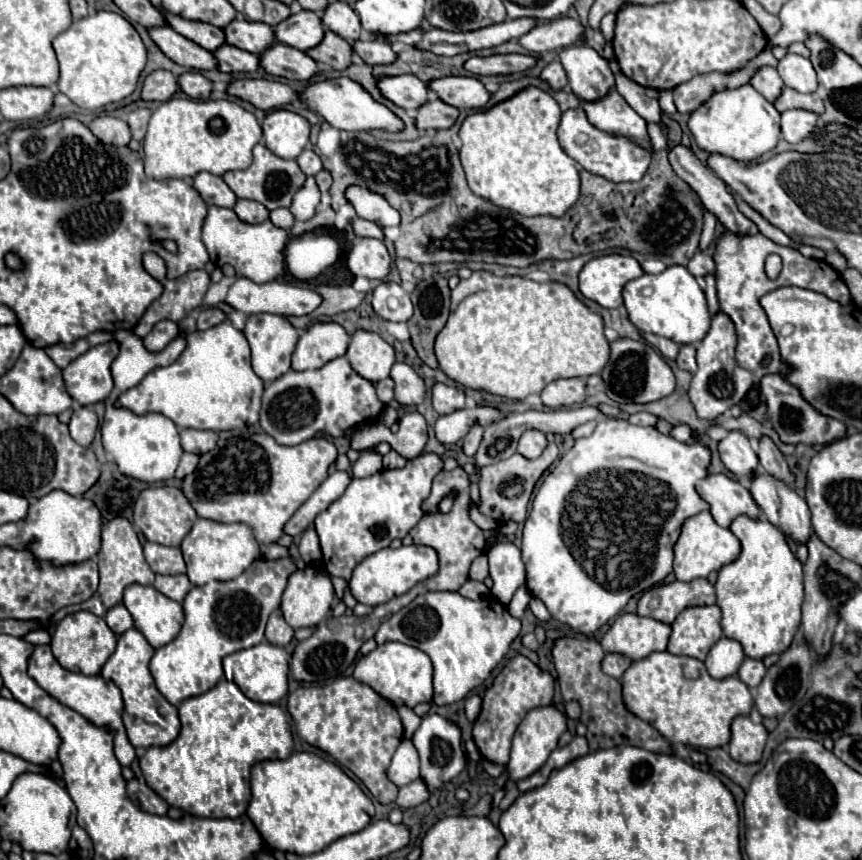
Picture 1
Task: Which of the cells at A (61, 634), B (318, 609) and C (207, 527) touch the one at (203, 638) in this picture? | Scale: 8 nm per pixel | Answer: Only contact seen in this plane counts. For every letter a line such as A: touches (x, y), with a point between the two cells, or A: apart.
A: apart
B: touches (285, 587)
C: touches (226, 580)

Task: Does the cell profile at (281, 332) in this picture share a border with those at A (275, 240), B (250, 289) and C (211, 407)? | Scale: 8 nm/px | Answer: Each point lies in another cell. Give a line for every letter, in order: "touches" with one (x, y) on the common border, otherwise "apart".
A: apart
B: touches (268, 312)
C: touches (251, 358)

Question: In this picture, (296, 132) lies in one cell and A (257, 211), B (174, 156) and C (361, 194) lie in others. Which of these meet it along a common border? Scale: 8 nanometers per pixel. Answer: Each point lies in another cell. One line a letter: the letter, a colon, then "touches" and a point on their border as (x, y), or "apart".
A: apart
B: touches (261, 130)
C: apart

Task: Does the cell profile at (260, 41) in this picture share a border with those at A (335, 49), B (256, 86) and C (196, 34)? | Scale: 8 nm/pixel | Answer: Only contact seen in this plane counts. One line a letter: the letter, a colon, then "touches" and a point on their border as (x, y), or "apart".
A: apart
B: apart
C: touches (223, 34)

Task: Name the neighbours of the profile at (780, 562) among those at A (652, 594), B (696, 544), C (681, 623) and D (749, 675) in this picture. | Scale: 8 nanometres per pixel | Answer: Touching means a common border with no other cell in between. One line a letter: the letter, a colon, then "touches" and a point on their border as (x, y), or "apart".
A: touches (715, 594)
B: touches (739, 551)
C: touches (721, 618)
D: touches (753, 658)

